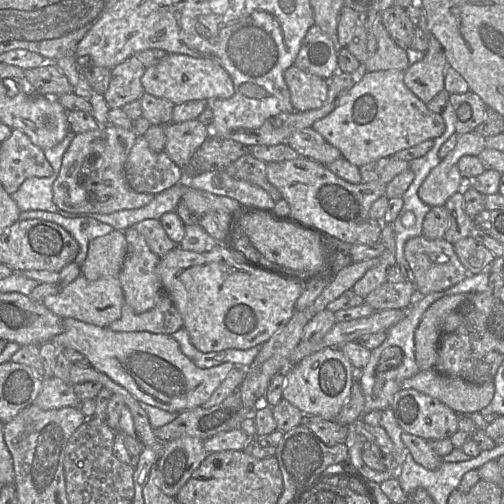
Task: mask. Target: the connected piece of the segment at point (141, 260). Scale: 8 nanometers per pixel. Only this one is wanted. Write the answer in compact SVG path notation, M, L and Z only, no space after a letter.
M134 228L123 231L127 250L118 279L125 303L136 313L143 313L155 306L162 286L157 275L159 257L148 247L144 237Z

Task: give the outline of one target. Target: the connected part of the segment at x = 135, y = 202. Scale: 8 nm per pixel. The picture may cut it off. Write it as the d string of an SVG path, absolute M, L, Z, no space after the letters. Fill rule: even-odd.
M112 126L99 127L94 131L77 134L62 157L59 173L52 185L55 206L70 213L111 214L147 205L156 194L135 192L125 177L125 163L136 138L130 130Z

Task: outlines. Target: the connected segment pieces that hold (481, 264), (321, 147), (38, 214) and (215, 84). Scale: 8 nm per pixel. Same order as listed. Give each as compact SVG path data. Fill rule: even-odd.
M471 236L462 238L453 244L454 250L469 274L478 274L489 270L495 256L481 242Z
M312 128L297 130L286 142L298 155L321 164L329 164L342 157L340 150L329 144Z
M47 211L20 212L19 221L31 219L49 221L66 230L78 243L79 251L74 259L74 263L78 266L81 266L85 261L89 242L97 237L105 236L114 230L110 225L101 222L64 218L56 213Z
M167 53L158 64L146 68L141 83L146 94L166 99L173 104L192 100L228 99L235 93L231 77L218 63L185 54Z

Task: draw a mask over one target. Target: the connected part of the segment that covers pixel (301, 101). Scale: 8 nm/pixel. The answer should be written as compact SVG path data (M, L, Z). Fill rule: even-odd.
M295 65L284 71L284 80L290 92L291 104L296 112L320 108L328 95L328 81L305 72Z

